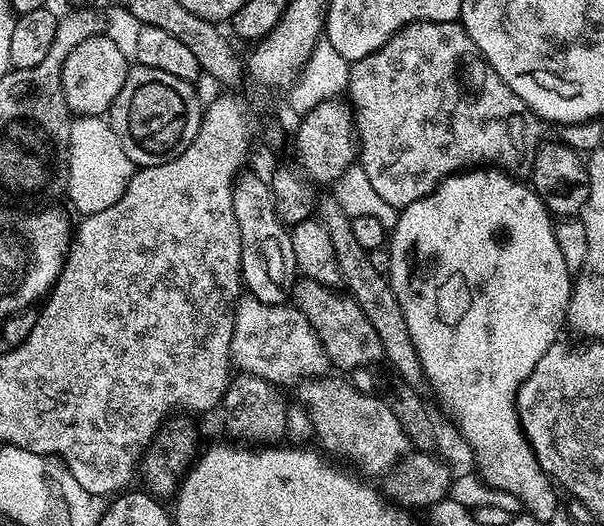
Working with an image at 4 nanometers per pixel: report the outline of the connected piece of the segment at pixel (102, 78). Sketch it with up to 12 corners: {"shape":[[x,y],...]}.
{"shape":[[105,32],[67,56],[70,111],[101,116],[131,62]]}

